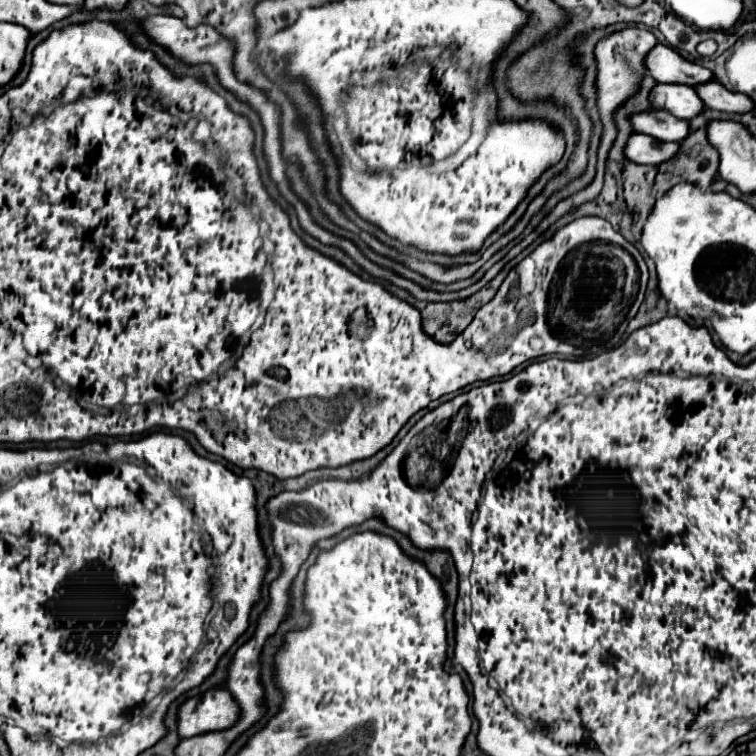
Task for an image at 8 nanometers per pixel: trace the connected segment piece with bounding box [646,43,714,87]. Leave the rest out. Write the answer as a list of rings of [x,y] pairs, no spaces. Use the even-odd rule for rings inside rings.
[[[656,45],[646,57],[646,67],[658,83],[678,83],[678,85],[700,85],[714,81],[714,73],[692,61],[680,57],[674,49],[666,45]]]

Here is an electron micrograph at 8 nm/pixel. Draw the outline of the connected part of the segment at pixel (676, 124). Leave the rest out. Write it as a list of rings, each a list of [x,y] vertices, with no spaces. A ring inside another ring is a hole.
[[[648,111],[632,117],[632,125],[638,133],[652,135],[660,141],[682,141],[688,137],[688,121],[672,117],[666,111]]]

